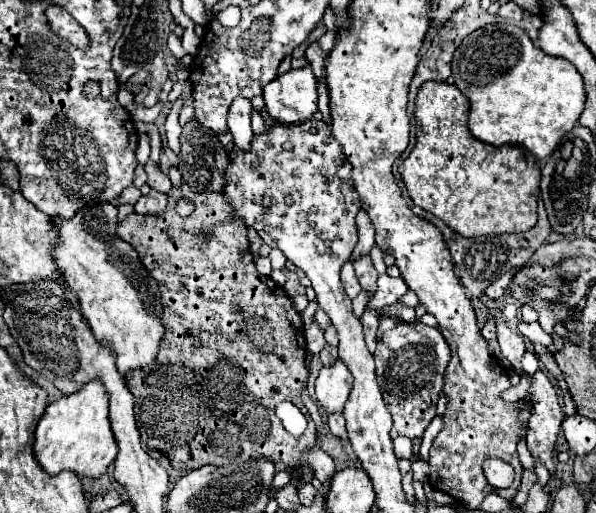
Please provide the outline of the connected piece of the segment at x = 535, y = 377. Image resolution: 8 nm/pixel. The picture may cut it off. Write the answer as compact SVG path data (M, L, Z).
M538 370L536 374L530 374L530 402L532 402L532 416L528 422L528 434L526 444L528 450L546 462L548 472L554 474L556 460L554 460L554 444L560 432L560 424L564 420L562 406L558 404L556 390L550 382L550 378Z

